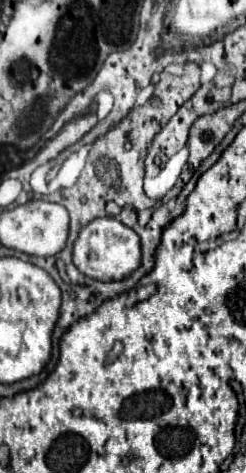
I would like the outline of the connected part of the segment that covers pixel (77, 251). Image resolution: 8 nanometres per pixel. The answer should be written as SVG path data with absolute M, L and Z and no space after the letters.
M99 217L81 229L73 247L75 267L97 281L121 281L141 265L141 239L139 235L117 221L115 217Z

